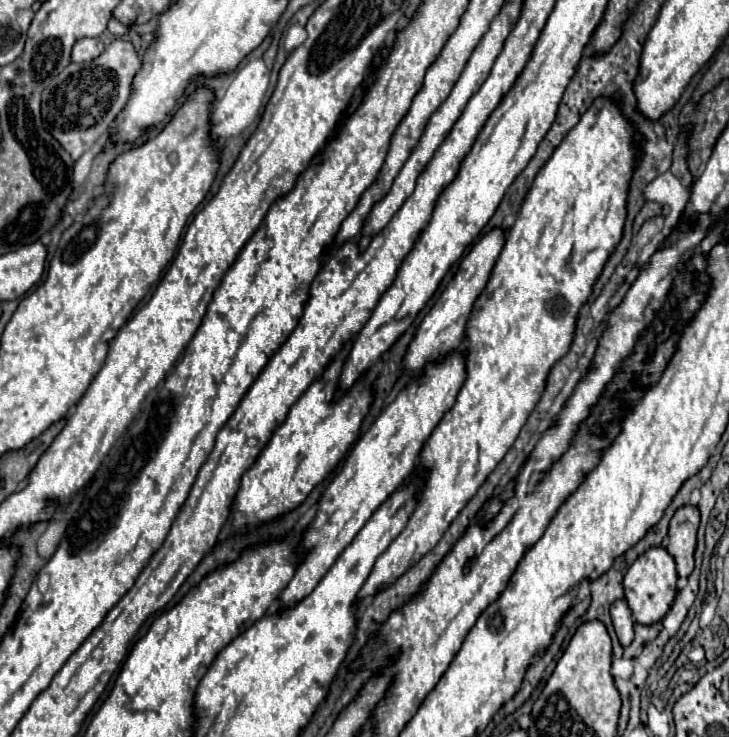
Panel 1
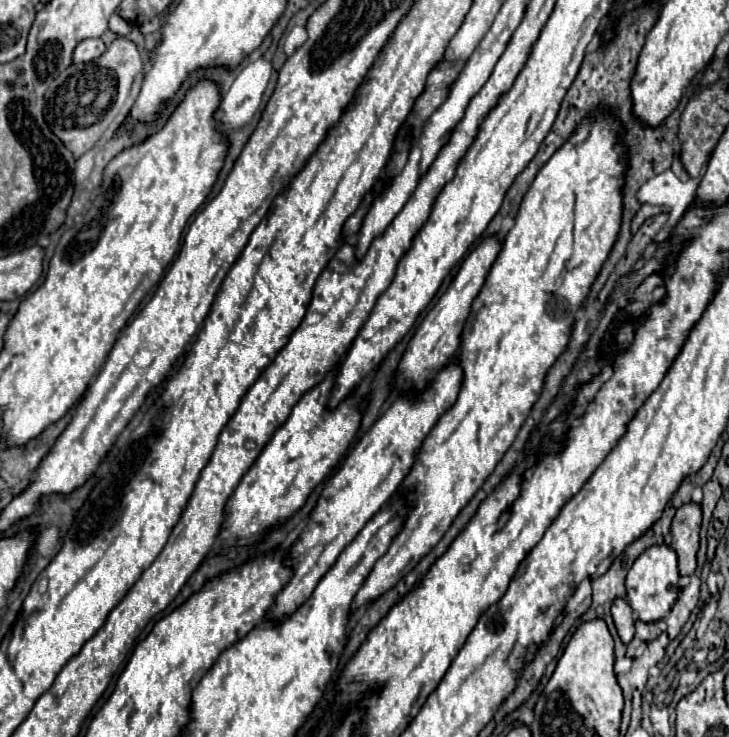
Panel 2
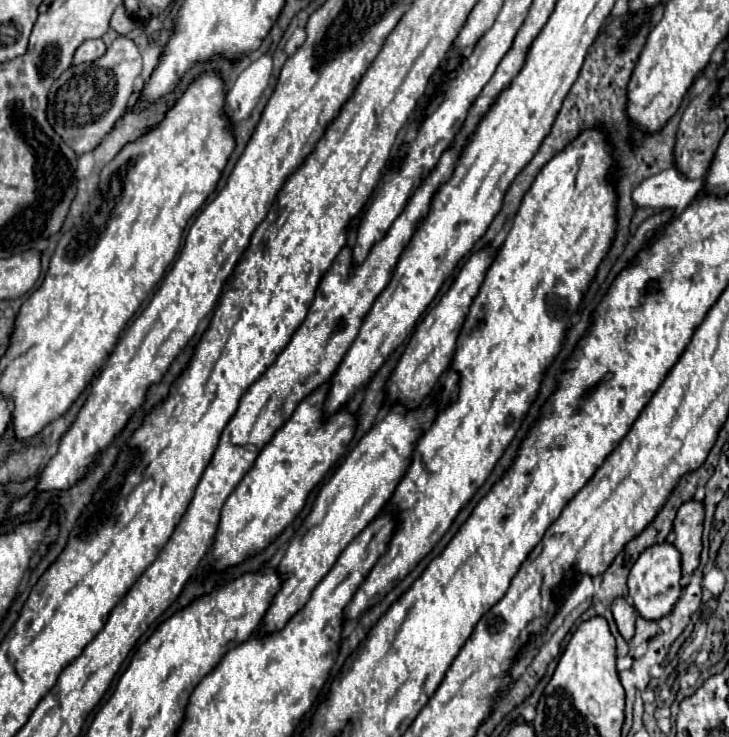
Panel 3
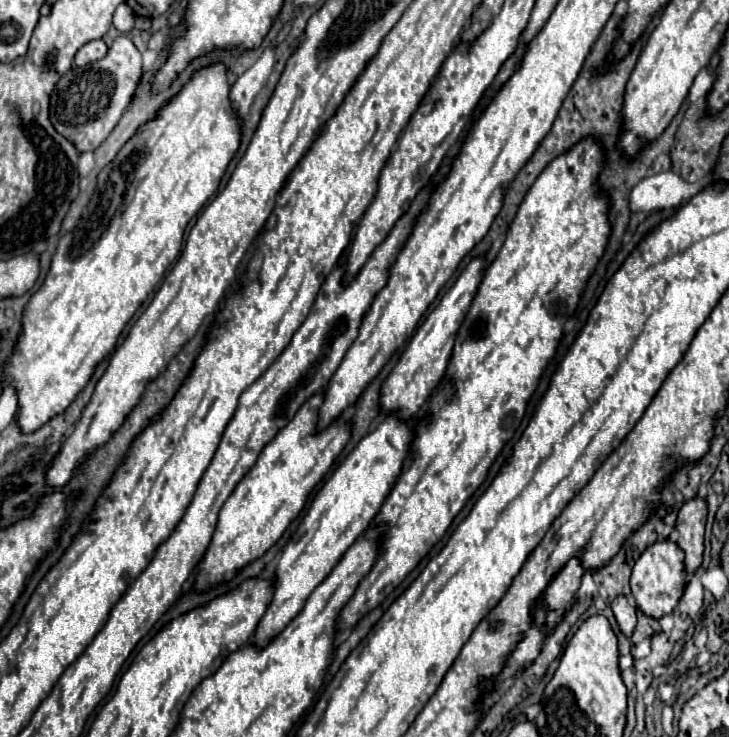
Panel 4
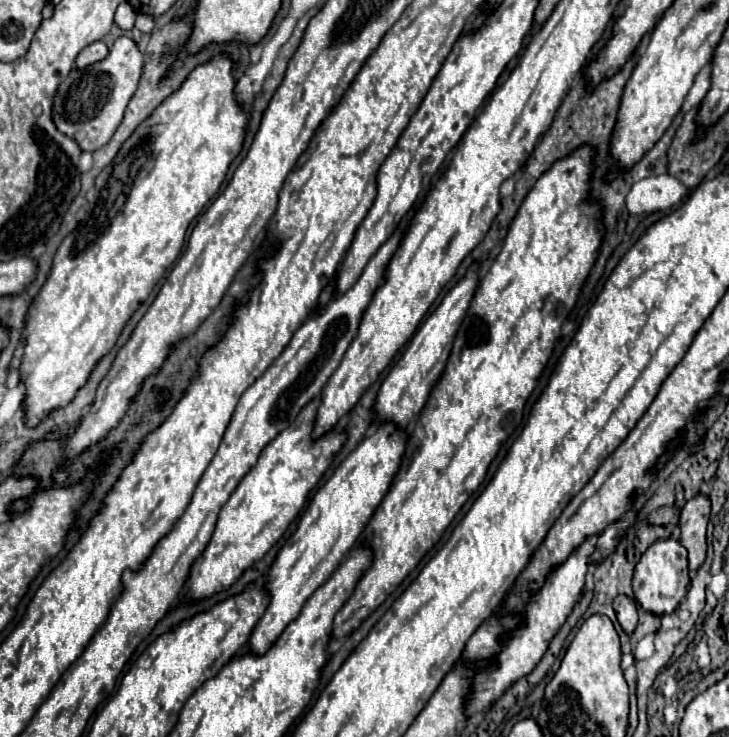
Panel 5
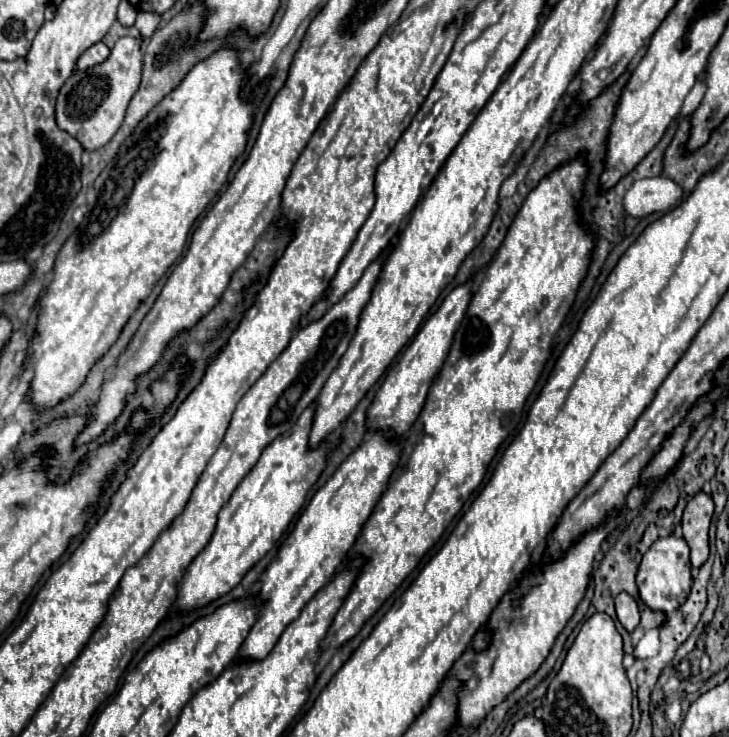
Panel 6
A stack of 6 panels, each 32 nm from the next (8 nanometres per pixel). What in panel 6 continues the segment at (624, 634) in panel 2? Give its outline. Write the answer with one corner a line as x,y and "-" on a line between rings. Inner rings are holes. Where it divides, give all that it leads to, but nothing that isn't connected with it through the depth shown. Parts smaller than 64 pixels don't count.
618,594
614,598
614,602
616,602
616,614
618,614
620,624
628,632
632,632
638,626
638,622
640,622
640,610
638,610
636,598
630,596
630,594

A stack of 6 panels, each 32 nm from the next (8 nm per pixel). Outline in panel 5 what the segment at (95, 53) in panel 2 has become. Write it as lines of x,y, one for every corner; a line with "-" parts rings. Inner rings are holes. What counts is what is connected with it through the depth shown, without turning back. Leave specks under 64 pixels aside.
98,40
98,42
86,46
86,48
78,54
78,58
76,58
76,66
78,66
78,68
84,68
84,66
90,66
92,62
100,62
100,60
104,60
106,56
108,56
108,48
106,48
104,42

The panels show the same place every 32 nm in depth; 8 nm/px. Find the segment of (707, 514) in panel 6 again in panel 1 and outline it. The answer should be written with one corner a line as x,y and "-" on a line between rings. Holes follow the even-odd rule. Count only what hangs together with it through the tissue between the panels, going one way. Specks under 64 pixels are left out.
682,506
670,520
670,544
668,552
676,560
678,576
686,578
694,570
696,534
700,524
700,510
696,506

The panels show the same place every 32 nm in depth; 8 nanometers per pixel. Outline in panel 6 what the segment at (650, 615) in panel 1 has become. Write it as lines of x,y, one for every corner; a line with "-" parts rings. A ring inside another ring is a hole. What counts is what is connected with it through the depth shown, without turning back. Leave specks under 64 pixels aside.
666,536
666,538
658,538
650,550
644,554
638,574
636,574
636,584
638,584
638,592
640,598
652,608
652,610
662,610
664,614
674,612
680,608
680,604
684,604
684,600
688,598
690,590
692,590
692,564
690,564
690,550
688,550
688,542
684,542
682,536

